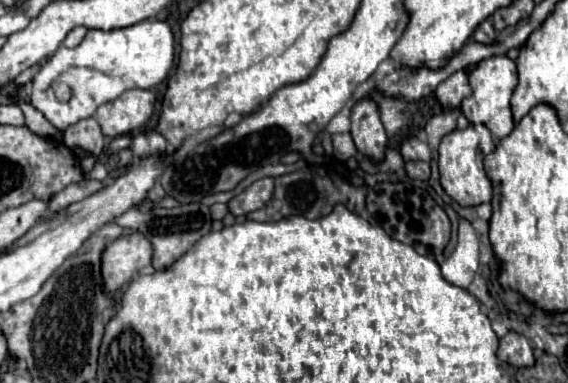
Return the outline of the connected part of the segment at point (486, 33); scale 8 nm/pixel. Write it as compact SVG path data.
M485 19L477 29L475 29L475 33L473 33L473 39L475 41L479 41L479 43L485 43L485 45L489 45L489 43L493 43L495 41L495 29L493 29L493 25L491 25L491 21L489 19Z

